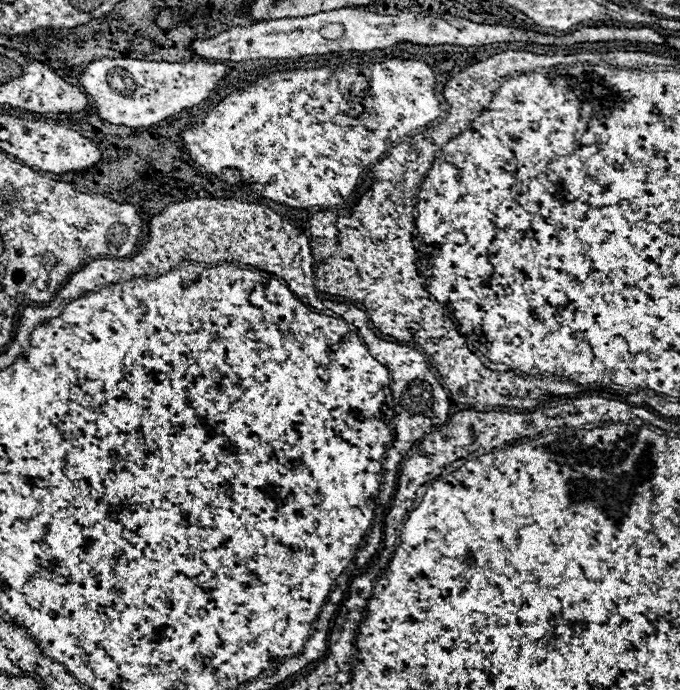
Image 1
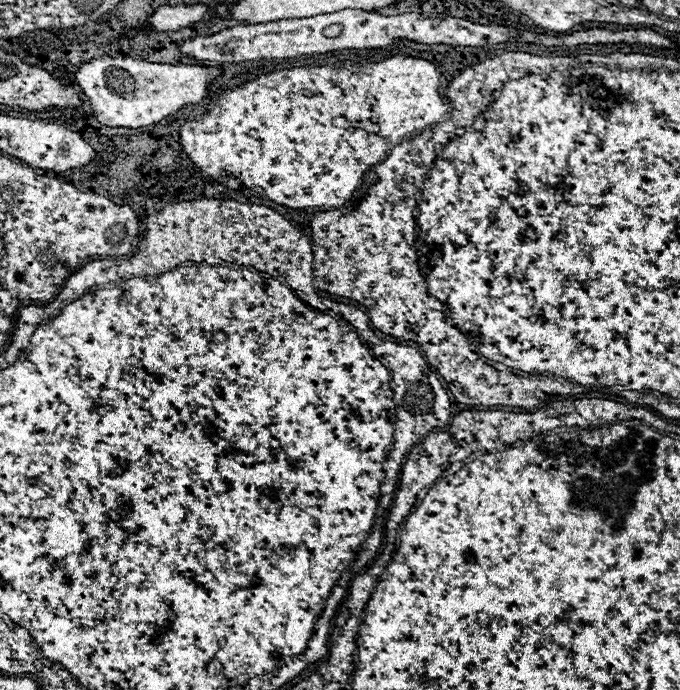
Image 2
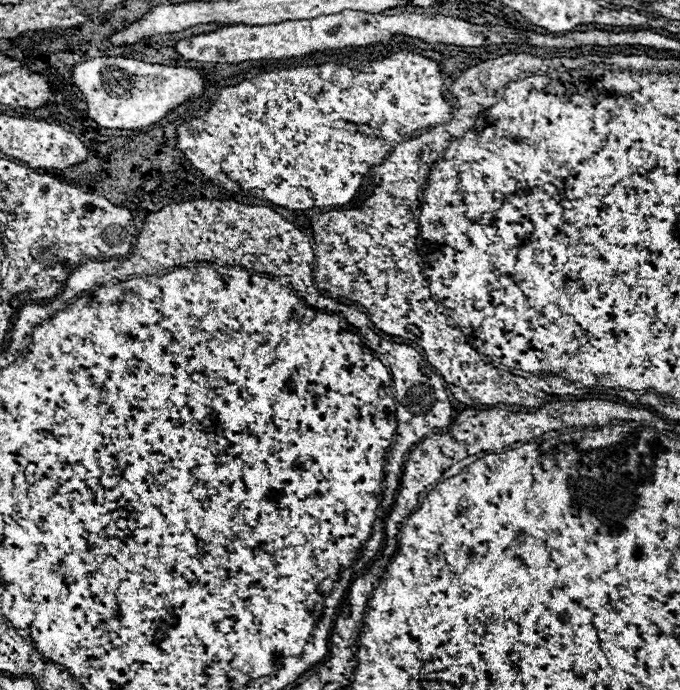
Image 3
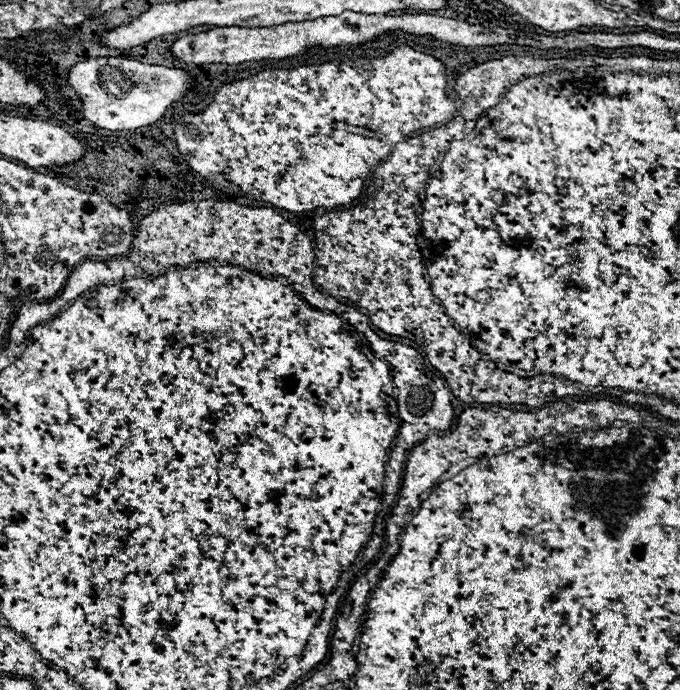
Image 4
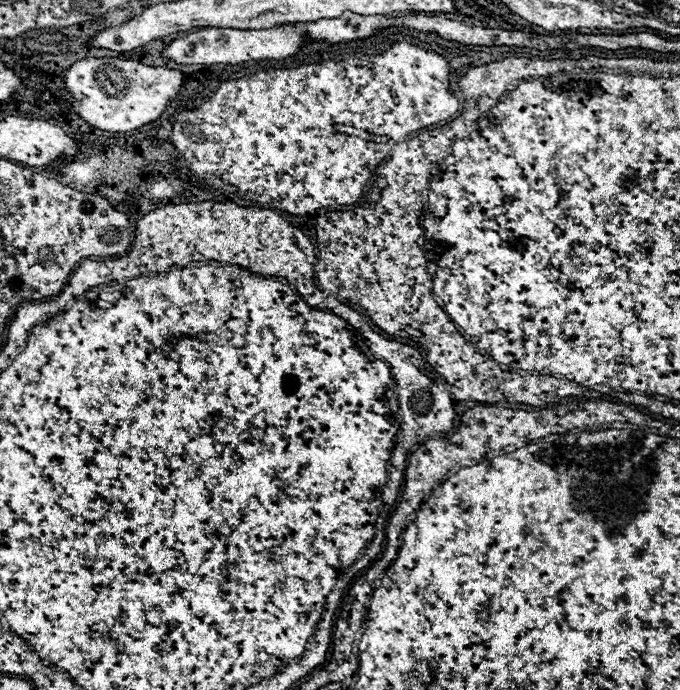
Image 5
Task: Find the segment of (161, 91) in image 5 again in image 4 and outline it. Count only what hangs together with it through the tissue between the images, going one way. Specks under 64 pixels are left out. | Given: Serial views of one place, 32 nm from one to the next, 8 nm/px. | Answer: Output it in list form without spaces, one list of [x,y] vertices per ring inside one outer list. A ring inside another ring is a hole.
[[[86,58],[76,62],[68,72],[68,86],[82,102],[80,112],[96,128],[104,130],[136,130],[154,124],[164,112],[178,102],[190,84],[194,82],[190,72],[166,66],[150,66],[130,58]]]

